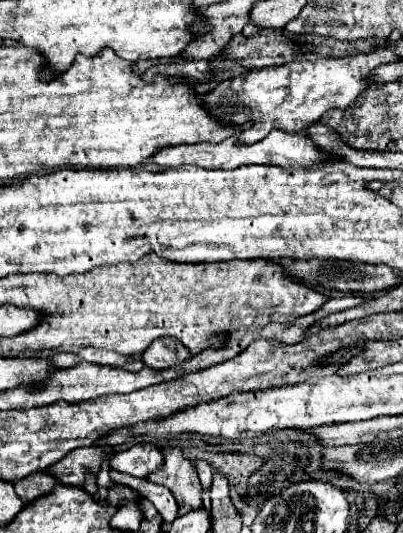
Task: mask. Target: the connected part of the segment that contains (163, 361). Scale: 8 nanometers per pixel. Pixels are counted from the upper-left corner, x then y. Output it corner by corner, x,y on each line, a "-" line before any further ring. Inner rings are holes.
164,337
164,339
156,339
142,355
142,361
150,367
150,369
156,369
156,371
162,371
162,369
170,369
170,367
178,367
182,365
184,361
188,361
192,355
190,351
180,343
180,341
174,341
170,337

